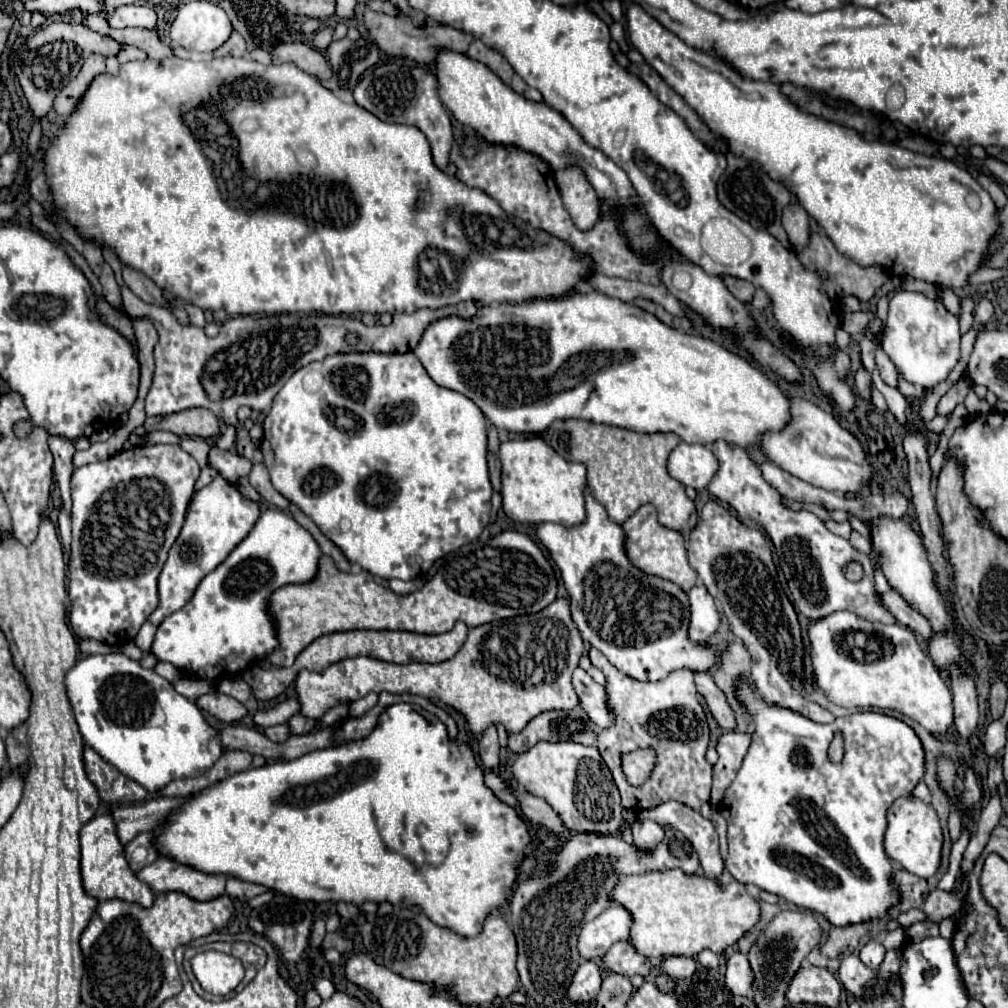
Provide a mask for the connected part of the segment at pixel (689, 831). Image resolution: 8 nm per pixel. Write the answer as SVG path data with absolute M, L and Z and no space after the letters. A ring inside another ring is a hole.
M666 801L654 809L640 811L638 817L652 819L656 823L672 825L674 829L682 831L684 837L692 843L700 857L700 865L708 877L720 877L724 871L724 861L718 849L718 833L710 819L702 817L698 811L682 805L678 801Z

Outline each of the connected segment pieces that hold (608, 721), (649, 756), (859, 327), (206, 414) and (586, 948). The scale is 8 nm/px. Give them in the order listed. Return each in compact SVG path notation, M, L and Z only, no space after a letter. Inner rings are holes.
M580 667L572 675L572 683L574 683L574 689L576 689L578 697L580 697L582 709L588 713L590 721L594 725L598 725L600 729L606 729L610 725L614 725L614 713L606 705L606 689L602 685L598 685Z
M638 749L632 753L626 753L622 757L622 769L628 777L628 783L642 785L642 781L650 775L654 767L654 751L652 749Z
M858 311L850 315L842 315L840 323L842 323L842 329L848 333L864 333L874 319L876 319L874 311Z
M184 409L182 413L172 413L170 417L148 417L144 429L146 433L162 429L176 435L192 435L206 439L218 435L218 419L208 409Z
M610 905L602 915L588 921L578 935L578 951L582 959L600 959L610 945L630 935L632 917L622 905Z

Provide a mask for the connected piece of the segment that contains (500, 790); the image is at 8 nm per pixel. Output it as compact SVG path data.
M490 770L485 775L485 783L490 787L490 789L492 789L492 791L494 791L494 794L498 799L508 803L508 805L512 807L518 806L517 799L511 794L509 785L500 774L496 774L493 770Z

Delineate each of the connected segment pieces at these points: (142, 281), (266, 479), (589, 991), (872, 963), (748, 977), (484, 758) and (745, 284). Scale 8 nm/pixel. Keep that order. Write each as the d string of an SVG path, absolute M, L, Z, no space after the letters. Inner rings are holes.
M120 263L120 267L122 267L124 283L144 303L150 303L150 305L174 305L174 303L164 301L160 287L154 285L154 281L150 281L150 277L146 277L146 273L138 273L138 269L130 269L130 265L126 265L126 263Z
M254 463L252 471L250 471L250 475L248 475L248 481L250 481L250 485L252 485L268 503L272 503L272 505L276 505L276 507L280 507L280 509L286 509L286 507L288 507L288 499L274 489L274 485L272 485L272 481L270 481L270 473L268 473L268 469L266 469L264 463Z
M582 961L574 973L568 997L574 1003L588 1003L596 997L602 981L602 969L594 961Z
M870 941L868 945L862 947L862 951L860 951L860 961L862 961L866 967L870 967L872 971L878 971L880 963L884 961L884 953L886 953L886 949L880 945L880 941Z
M736 951L732 957L728 957L728 969L726 969L726 987L734 995L748 997L750 989L754 985L754 973L750 973L750 963L746 961L746 955Z
M490 725L480 741L478 741L478 747L480 747L480 761L482 766L487 769L496 769L500 763L500 743L498 743L498 733L496 733L496 727Z
M724 277L722 281L724 281L724 285L730 289L730 293L732 293L734 297L738 297L738 301L742 301L742 303L750 303L750 301L752 301L756 287L754 287L750 281L736 279L736 277Z

